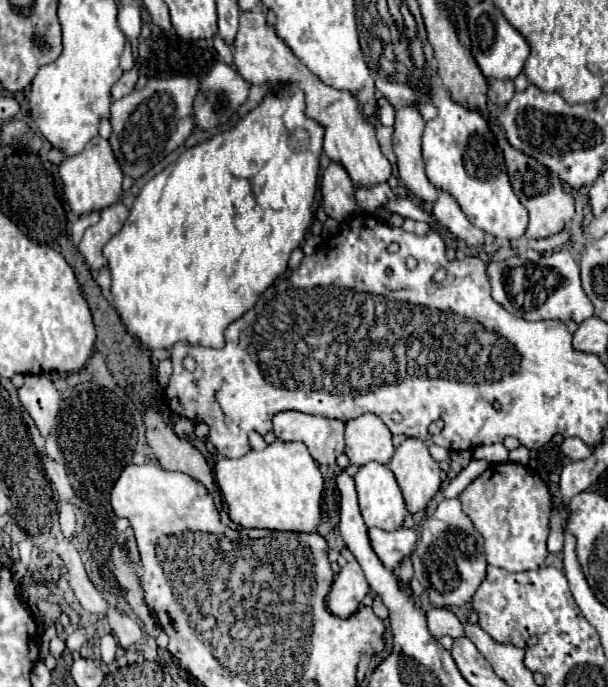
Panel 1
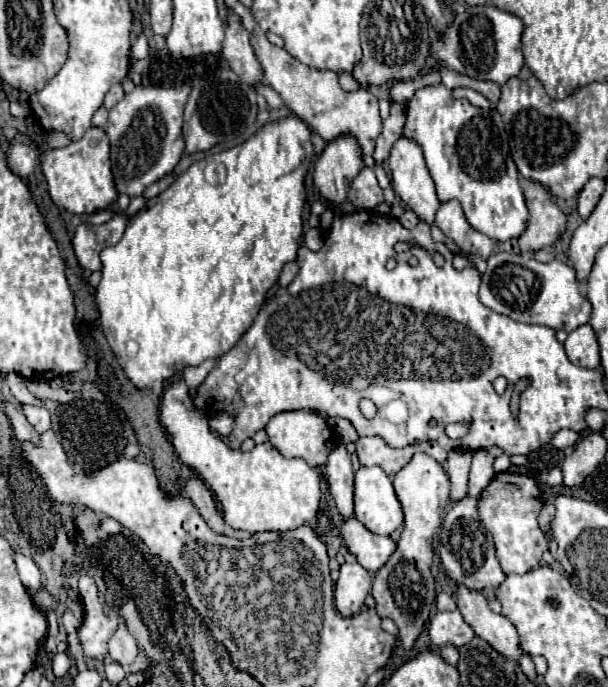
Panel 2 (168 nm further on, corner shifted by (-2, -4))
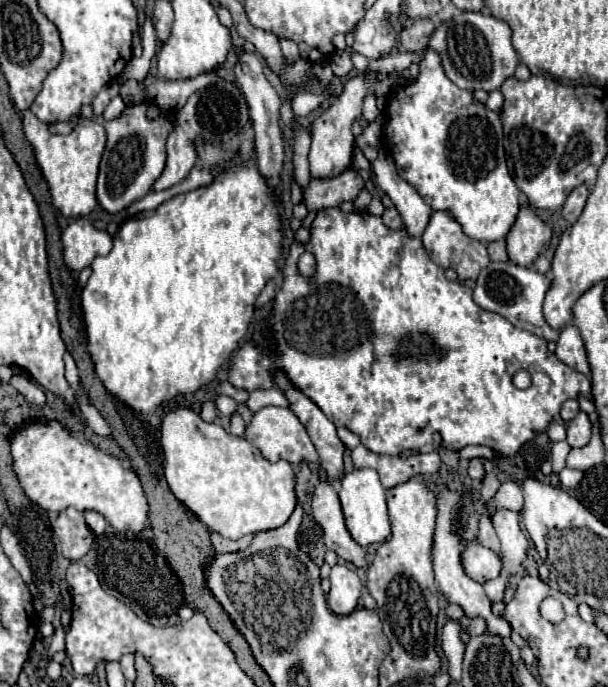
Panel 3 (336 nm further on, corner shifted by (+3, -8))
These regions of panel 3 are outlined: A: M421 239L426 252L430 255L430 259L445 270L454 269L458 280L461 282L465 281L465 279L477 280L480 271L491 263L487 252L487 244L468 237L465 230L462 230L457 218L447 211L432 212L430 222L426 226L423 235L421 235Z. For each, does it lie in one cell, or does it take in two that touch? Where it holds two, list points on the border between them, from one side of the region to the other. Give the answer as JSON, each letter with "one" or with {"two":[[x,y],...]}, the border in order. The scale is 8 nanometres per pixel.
{"A":"one"}

